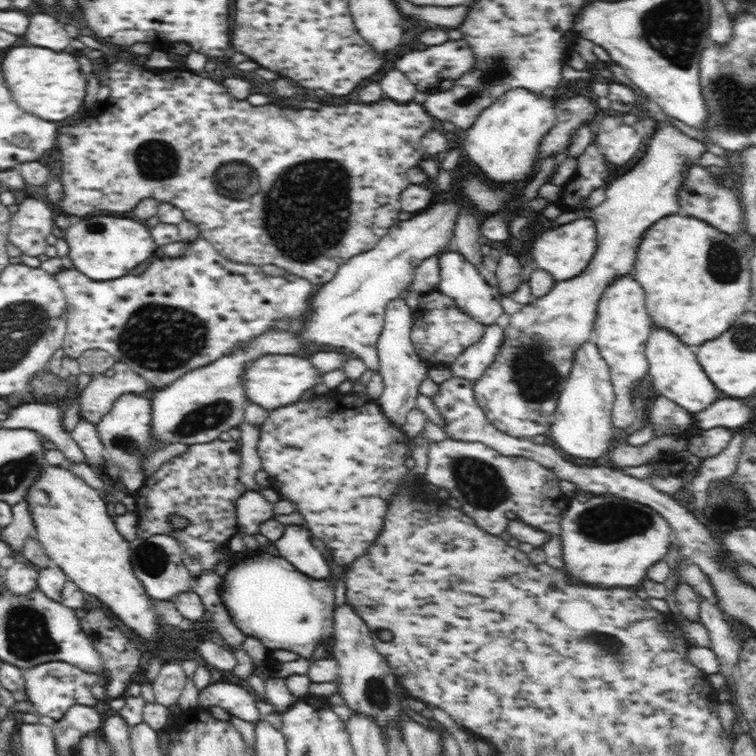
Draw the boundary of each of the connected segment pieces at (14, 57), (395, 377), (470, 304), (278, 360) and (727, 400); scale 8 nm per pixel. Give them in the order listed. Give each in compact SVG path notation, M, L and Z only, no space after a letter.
M14 46L2 60L2 76L15 103L38 118L58 122L74 116L82 108L86 80L72 54L52 52L38 46Z
M398 297L391 300L386 307L385 323L380 333L377 349L379 358L379 370L385 387L378 399L381 412L389 418L390 423L402 428L407 421L407 415L416 408L416 396L420 382L427 378L428 365L418 352L415 351L411 339L411 325L413 324L413 309L404 299Z
M449 249L441 252L438 260L441 277L438 290L453 298L457 307L468 316L471 316L476 322L485 325L496 323L496 320L502 316L502 306L500 305L502 296L499 294L498 289L487 283L481 276L481 272L468 262L463 254L455 250Z
M266 355L258 357L243 370L244 394L248 402L259 404L269 410L283 405L296 404L321 382L321 374L311 363L311 359L298 355Z
M722 397L713 402L706 410L695 413L696 425L701 430L710 430L714 426L736 428L746 422L752 422L752 410L742 400L734 397Z

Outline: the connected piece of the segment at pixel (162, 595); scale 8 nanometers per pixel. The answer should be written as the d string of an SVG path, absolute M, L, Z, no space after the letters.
M157 534L148 538L138 537L129 542L131 564L134 574L142 581L143 588L152 599L171 600L181 592L190 592L193 575L183 560L182 547L178 540L166 534Z

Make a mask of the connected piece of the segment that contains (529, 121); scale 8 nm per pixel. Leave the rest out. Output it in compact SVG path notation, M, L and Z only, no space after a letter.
M512 88L500 99L485 108L466 132L461 148L466 150L468 158L478 166L482 178L492 186L512 184L506 180L527 180L536 172L536 154L540 152L541 141L550 128L556 124L557 110L553 96L531 94L523 88Z

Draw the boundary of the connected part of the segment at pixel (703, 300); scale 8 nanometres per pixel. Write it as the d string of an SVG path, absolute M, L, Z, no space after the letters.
M676 213L662 217L643 233L632 272L646 291L645 303L652 324L669 329L682 343L695 349L724 334L741 314L748 312L752 300L751 257L752 252L744 244L718 231L714 225Z

